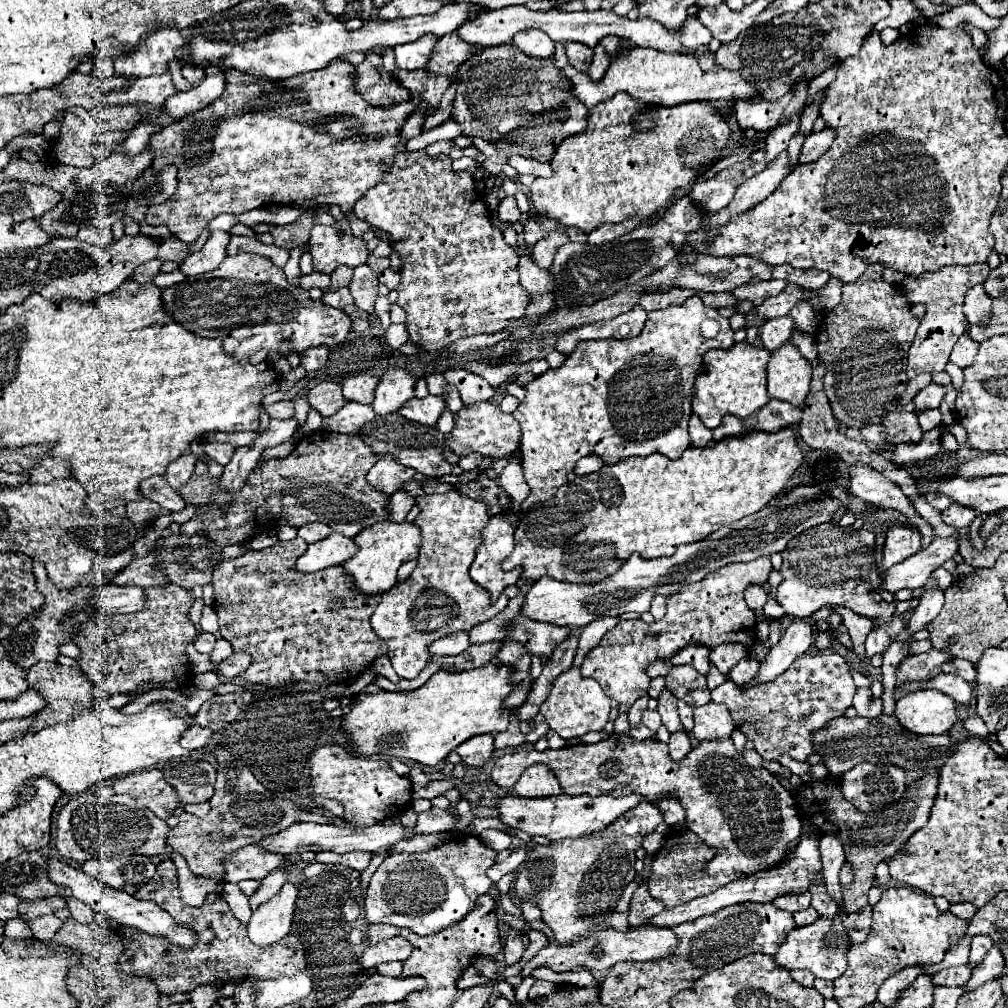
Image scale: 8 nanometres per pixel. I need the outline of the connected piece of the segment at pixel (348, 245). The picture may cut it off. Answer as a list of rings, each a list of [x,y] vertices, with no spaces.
[[[315,225],[310,234],[309,252],[312,256],[314,271],[331,274],[340,264],[360,266],[368,260],[368,248],[362,238],[342,234],[338,236],[336,228]]]

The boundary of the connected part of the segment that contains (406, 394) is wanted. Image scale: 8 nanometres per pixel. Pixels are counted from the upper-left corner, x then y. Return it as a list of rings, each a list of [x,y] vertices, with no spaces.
[[[390,368],[376,386],[376,400],[372,402],[374,412],[382,418],[398,414],[398,410],[414,398],[414,384],[416,378],[410,372],[402,368]]]

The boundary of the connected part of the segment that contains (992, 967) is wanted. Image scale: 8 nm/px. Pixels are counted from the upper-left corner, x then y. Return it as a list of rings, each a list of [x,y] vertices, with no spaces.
[[[994,946],[994,948],[986,954],[986,958],[984,958],[978,966],[974,966],[972,978],[970,978],[968,984],[964,984],[962,988],[964,988],[964,990],[974,990],[974,988],[978,988],[978,986],[982,986],[982,984],[998,978],[1002,972],[1004,972],[1004,958],[1002,958],[1000,950]]]

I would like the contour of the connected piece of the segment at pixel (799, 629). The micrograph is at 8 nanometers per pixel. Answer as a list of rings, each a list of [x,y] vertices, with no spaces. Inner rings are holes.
[[[794,620],[784,636],[780,638],[780,642],[768,652],[768,656],[762,660],[760,666],[760,674],[756,676],[754,684],[762,684],[762,682],[770,682],[776,676],[780,676],[782,672],[788,670],[788,666],[802,656],[804,652],[808,652],[808,648],[812,646],[812,638],[814,638],[814,626],[810,624],[814,620]]]

